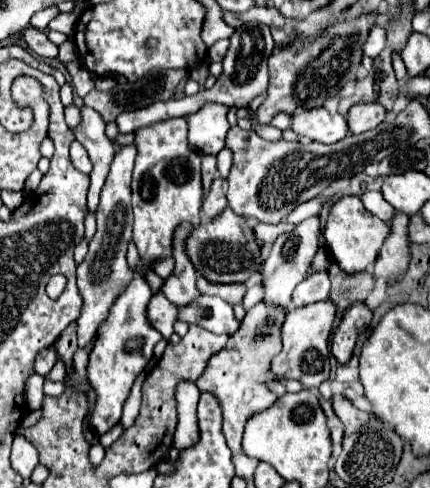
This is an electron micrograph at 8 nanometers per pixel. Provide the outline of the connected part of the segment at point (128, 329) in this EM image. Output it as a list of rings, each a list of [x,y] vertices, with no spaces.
[[[132,268],[132,274],[132,284],[124,288],[124,292],[116,298],[116,304],[112,304],[108,318],[98,328],[94,348],[90,352],[88,380],[98,394],[96,406],[90,414],[90,424],[96,428],[98,434],[108,432],[114,424],[120,422],[122,406],[130,394],[134,380],[150,362],[156,342],[162,340],[162,334],[146,318],[146,306],[152,298],[152,290],[140,270]]]

